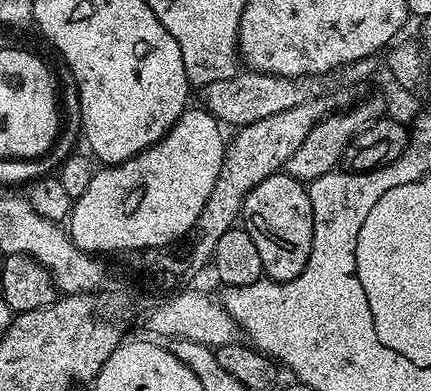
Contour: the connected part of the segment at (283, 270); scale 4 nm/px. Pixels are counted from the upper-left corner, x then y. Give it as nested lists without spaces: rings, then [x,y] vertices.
[[[286,173],[265,177],[244,199],[241,225],[257,244],[263,274],[275,283],[291,283],[305,270],[313,249],[315,214],[307,188]]]

